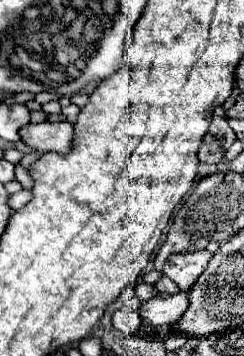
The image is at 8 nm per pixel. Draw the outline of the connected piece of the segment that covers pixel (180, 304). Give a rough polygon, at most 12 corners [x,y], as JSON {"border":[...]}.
{"border":[[188,295],[152,297],[140,307],[150,327],[174,325],[188,307]]}

